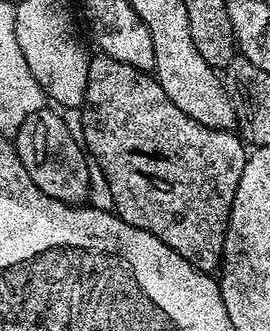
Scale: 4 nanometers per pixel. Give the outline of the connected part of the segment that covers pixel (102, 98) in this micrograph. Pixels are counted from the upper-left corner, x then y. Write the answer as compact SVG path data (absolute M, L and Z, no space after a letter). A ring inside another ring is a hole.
M104 55L90 56L87 95L79 116L84 148L92 164L98 165L103 175L107 175L117 216L128 225L158 237L199 271L212 274L220 266L225 251L231 203L239 179L243 179L247 146L240 136L228 129L212 129L195 123L195 119L183 115L183 111L167 99L167 91L163 91L152 72Z

